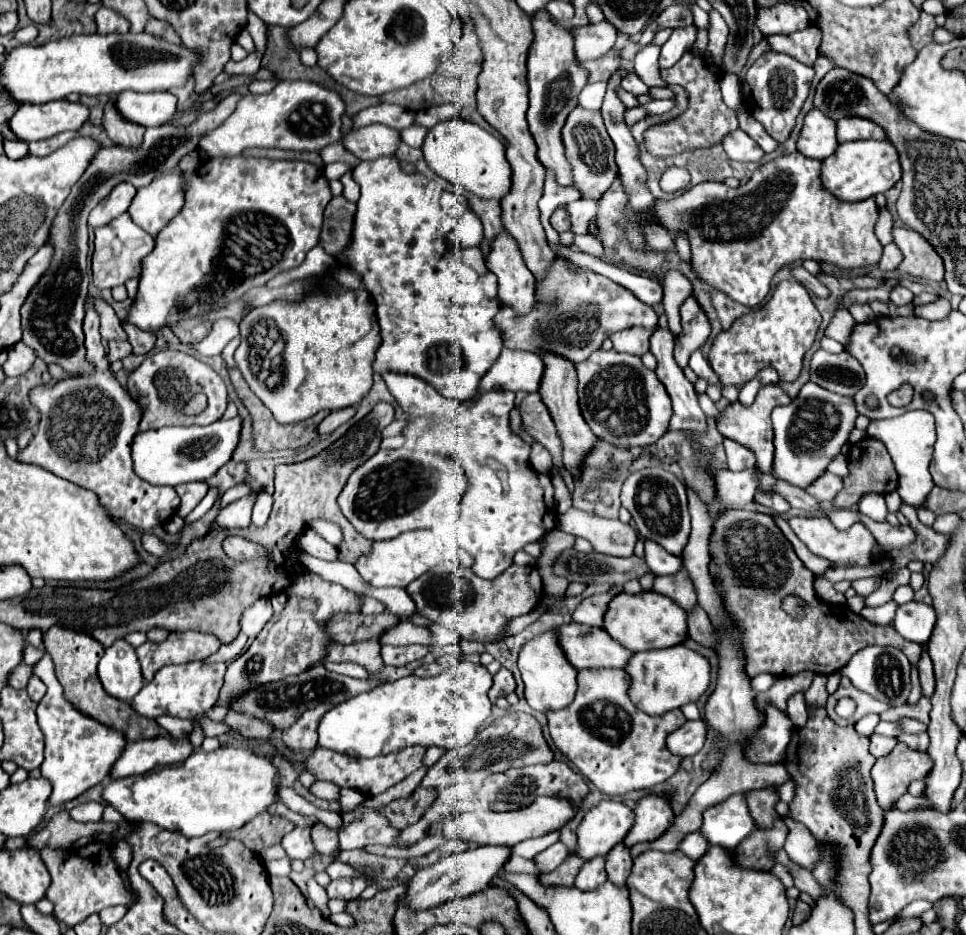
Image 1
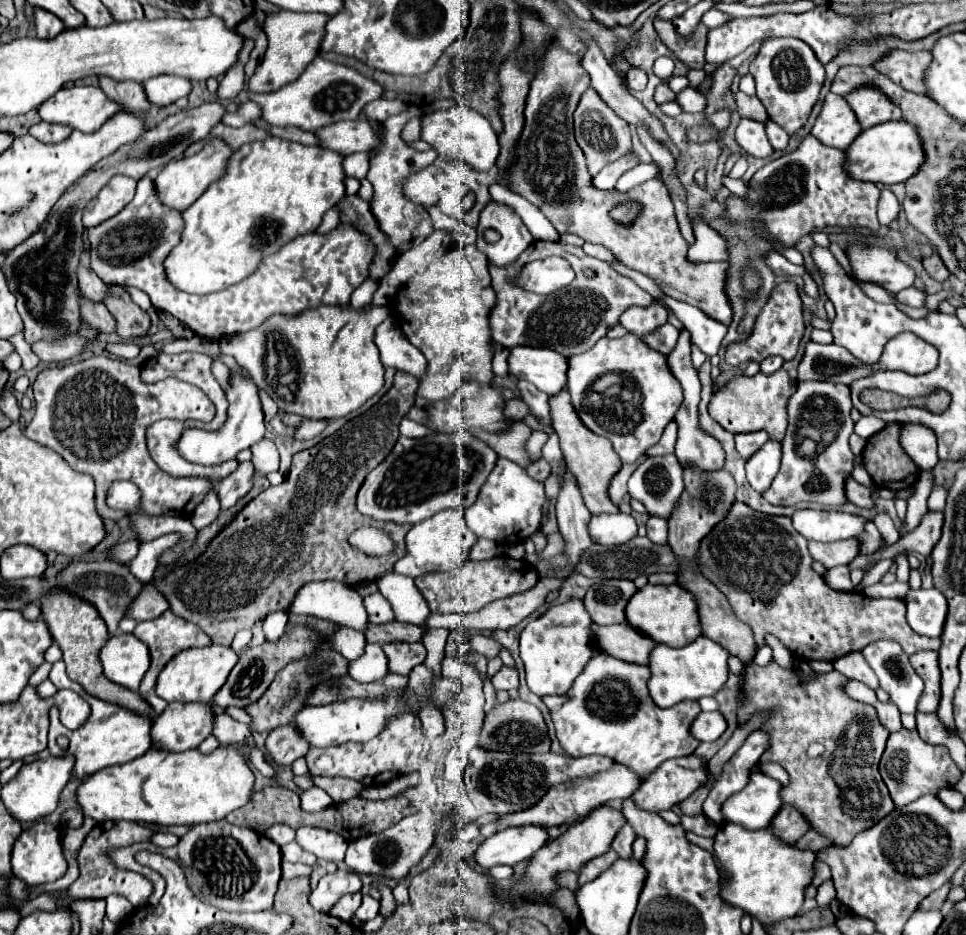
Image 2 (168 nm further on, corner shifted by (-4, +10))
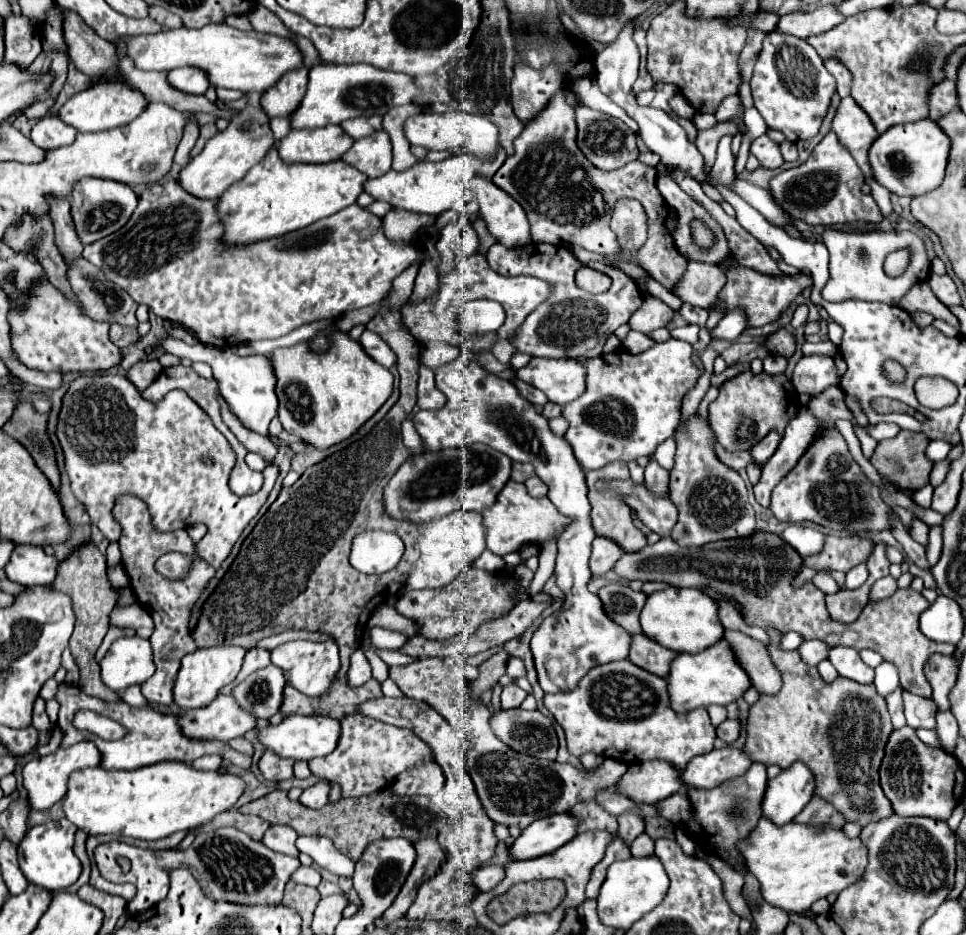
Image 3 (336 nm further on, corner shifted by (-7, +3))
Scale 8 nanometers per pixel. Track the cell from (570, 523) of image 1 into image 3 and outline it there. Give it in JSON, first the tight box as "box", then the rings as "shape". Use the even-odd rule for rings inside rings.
{"box":[590,537,622,577],"shape":[[[596,537],[592,543],[592,555],[590,555],[592,577],[606,575],[620,557],[622,557],[622,549],[614,541],[606,537]]]}

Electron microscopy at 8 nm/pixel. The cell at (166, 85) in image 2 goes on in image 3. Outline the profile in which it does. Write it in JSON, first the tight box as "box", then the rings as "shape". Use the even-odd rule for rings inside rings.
{"box":[168,67,210,95],"shape":[[[182,67],[182,69],[174,69],[168,73],[168,81],[180,89],[180,91],[186,91],[186,93],[192,93],[192,95],[204,95],[206,89],[210,87],[210,81],[208,81],[208,75],[198,69],[198,67]]]}

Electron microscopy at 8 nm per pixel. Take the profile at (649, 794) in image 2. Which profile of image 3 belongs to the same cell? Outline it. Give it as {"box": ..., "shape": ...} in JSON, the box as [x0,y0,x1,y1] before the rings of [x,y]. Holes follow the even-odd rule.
{"box":[682,747,752,789],"shape":[[[722,747],[714,749],[706,755],[694,757],[688,767],[682,771],[682,781],[688,787],[698,787],[698,789],[712,789],[720,785],[726,779],[734,779],[744,775],[744,771],[752,765],[744,749],[736,747]]]}

